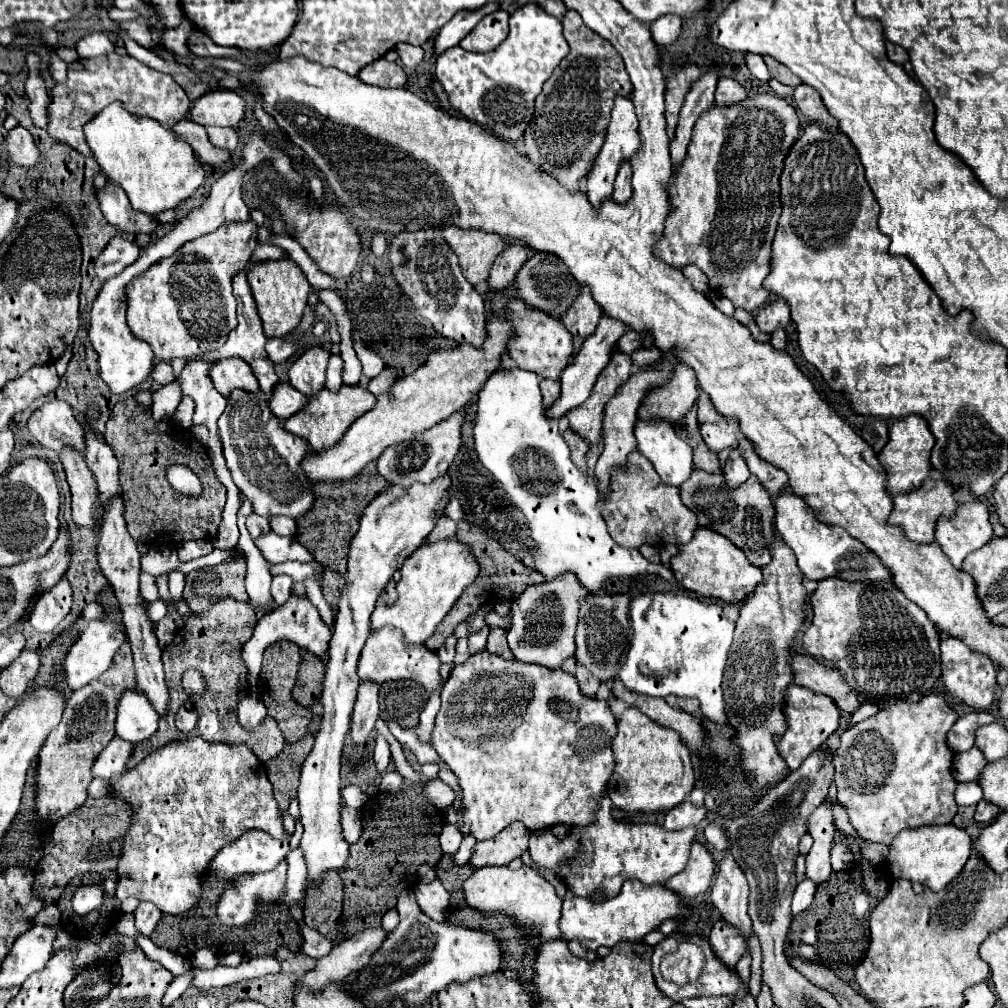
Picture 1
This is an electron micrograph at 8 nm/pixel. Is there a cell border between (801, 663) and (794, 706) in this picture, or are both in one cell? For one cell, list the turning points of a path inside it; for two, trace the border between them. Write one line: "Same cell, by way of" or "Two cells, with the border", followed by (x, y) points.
Two cells, with the border (793, 683), (810, 689), (812, 692), (829, 696), (833, 703), (836, 703), (841, 713)

